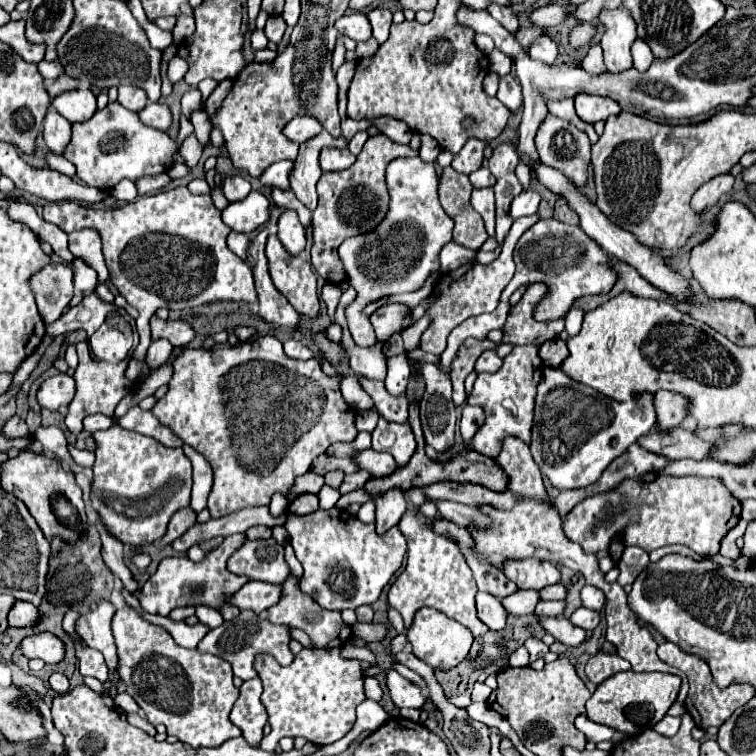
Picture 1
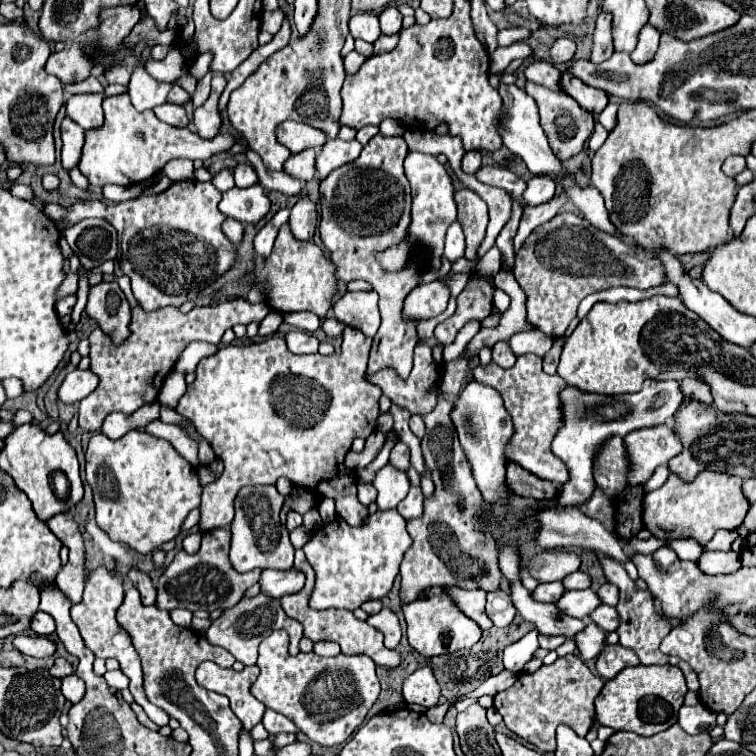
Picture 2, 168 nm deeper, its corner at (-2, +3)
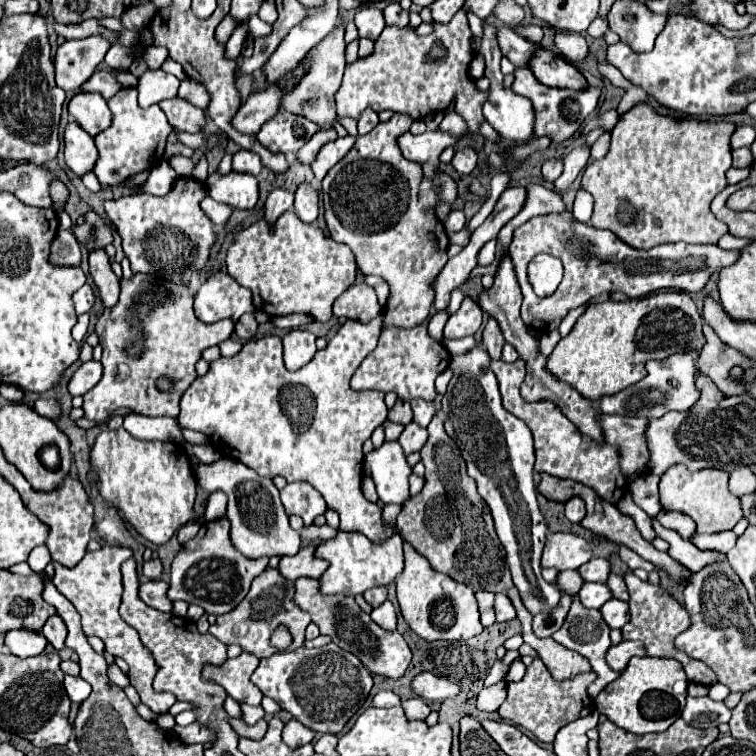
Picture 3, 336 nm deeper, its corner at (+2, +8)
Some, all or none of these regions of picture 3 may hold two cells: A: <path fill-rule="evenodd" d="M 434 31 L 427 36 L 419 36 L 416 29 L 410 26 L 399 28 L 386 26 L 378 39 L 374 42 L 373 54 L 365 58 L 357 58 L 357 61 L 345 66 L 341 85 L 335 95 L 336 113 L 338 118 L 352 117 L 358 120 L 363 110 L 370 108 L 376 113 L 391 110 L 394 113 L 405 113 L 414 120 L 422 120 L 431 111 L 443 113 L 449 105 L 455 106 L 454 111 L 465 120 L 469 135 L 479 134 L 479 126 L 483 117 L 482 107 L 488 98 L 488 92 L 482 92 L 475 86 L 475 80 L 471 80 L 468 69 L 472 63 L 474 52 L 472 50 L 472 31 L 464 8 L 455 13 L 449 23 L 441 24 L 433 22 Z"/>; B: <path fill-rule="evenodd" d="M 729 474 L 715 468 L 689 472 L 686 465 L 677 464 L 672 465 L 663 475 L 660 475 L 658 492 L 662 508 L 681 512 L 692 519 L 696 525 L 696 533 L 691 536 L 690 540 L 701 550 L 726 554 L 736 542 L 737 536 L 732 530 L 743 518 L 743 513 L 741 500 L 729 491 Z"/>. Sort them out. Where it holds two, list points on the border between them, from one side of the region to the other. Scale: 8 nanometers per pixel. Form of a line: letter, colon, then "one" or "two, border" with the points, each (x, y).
A: one
B: two, border (731, 530), (713, 532), (696, 532)

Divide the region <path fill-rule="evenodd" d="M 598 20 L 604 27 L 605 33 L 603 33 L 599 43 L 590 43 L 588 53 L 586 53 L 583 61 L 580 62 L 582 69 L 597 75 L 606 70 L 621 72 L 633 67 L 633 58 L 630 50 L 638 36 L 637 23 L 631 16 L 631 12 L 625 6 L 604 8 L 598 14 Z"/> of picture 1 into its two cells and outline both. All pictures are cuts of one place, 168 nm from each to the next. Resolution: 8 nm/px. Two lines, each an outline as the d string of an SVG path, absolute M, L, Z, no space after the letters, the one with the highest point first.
M625 6L604 8L598 14L598 20L605 29L600 44L606 70L621 72L633 67L630 50L638 36L637 23L631 12Z
M600 42L590 44L588 53L586 53L585 58L580 63L583 70L597 75L606 71L604 54Z

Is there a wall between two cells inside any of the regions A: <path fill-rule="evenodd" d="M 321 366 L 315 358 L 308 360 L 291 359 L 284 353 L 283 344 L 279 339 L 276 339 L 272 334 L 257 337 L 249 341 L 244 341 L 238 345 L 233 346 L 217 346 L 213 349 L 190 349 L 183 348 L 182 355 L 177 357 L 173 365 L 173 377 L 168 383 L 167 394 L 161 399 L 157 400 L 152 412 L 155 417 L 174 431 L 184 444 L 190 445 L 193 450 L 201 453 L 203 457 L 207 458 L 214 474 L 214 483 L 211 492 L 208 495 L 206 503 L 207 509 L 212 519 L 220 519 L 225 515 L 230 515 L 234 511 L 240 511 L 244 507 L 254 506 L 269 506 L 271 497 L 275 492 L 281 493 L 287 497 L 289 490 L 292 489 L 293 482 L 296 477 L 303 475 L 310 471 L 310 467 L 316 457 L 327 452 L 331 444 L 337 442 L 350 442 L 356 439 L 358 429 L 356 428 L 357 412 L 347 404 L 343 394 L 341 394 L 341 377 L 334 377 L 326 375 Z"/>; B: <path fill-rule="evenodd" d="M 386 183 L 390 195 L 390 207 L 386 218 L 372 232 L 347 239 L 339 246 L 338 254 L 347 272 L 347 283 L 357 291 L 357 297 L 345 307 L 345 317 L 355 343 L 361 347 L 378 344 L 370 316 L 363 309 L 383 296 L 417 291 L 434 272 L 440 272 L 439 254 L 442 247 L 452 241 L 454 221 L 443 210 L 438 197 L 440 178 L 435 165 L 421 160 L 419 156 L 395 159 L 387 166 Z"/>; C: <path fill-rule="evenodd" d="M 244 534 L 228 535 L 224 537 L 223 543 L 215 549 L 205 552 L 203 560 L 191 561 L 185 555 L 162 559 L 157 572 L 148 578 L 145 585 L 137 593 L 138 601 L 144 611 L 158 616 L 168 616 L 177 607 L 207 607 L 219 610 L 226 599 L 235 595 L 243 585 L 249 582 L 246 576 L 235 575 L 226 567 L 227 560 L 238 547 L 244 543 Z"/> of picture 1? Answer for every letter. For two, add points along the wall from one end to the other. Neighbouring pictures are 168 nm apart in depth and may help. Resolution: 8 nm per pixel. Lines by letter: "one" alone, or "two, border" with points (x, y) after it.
A: one
B: one
C: one

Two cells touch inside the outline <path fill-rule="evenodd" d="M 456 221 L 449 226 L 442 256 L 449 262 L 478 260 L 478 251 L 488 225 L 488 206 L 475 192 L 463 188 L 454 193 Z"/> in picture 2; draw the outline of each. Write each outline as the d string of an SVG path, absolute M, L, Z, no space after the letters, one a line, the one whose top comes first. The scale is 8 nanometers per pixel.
M463 188L454 193L457 207L456 221L461 225L466 240L464 259L478 260L478 251L488 225L488 206L475 192Z
M455 221L449 226L444 240L444 251L442 256L449 262L455 263L459 259L464 259L466 240L464 232L459 222Z

